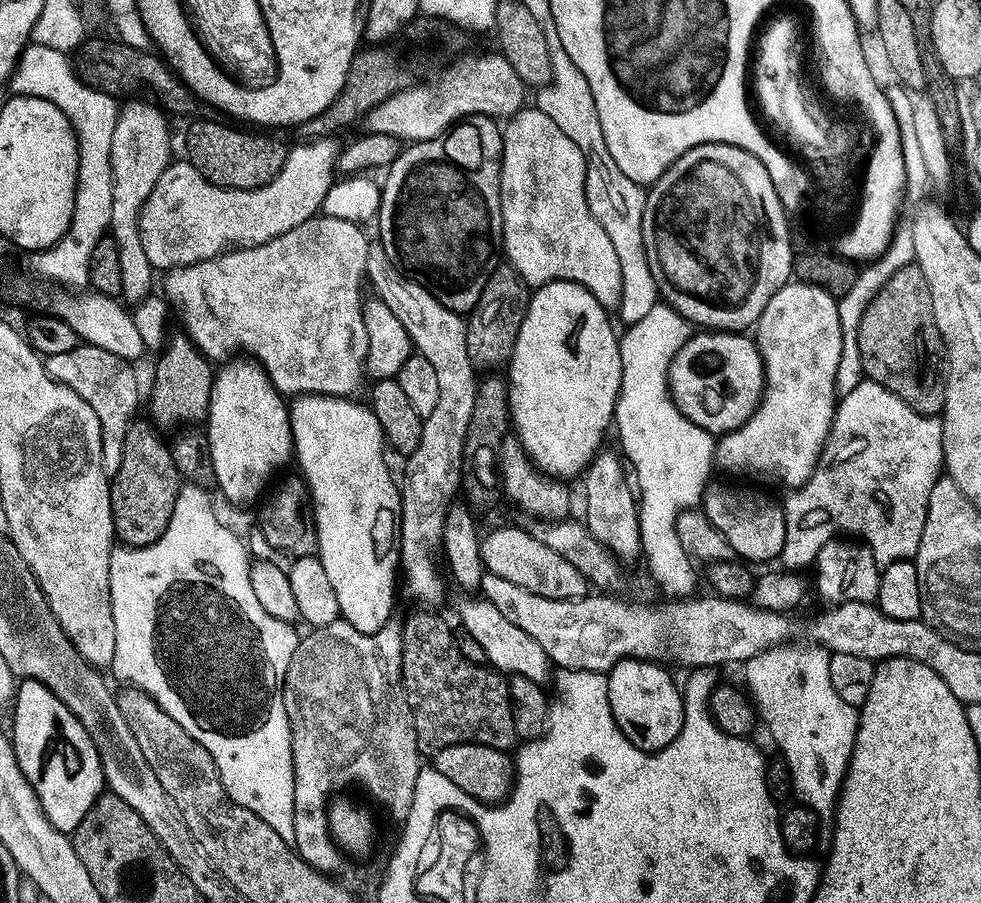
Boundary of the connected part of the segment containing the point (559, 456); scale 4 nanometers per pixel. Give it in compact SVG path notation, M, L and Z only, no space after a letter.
M569 280L541 284L531 293L518 342L507 365L508 410L514 435L520 439L533 464L553 478L579 477L601 451L604 431L609 431L616 415L616 399L622 382L622 358L618 332L608 321L609 309L603 308L582 285Z

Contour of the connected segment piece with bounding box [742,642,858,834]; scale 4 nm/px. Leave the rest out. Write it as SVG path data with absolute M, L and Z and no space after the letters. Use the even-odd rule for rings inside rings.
M797 642L782 644L778 648L768 648L762 654L745 660L742 665L744 680L759 717L768 723L768 732L776 739L779 755L790 766L792 790L795 799L805 804L820 820L821 833L831 833L836 819L836 801L840 798L840 787L844 784L844 775L848 772L848 763L856 741L857 709L851 708L830 683L828 669L829 653L819 646L803 648Z

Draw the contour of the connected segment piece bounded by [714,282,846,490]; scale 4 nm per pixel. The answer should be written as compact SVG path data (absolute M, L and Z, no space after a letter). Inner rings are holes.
M789 282L766 302L760 319L754 325L756 347L764 363L764 395L751 418L738 430L723 433L716 440L714 464L732 476L749 476L764 484L781 484L784 490L801 488L816 469L816 460L836 416L838 393L836 375L842 358L846 329L840 325L837 297L813 284Z

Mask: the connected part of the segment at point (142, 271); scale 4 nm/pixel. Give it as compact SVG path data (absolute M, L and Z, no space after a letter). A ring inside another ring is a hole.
M128 100L119 105L114 122L114 138L110 141L110 166L112 167L112 181L114 182L114 206L110 206L110 235L118 246L118 259L122 265L122 296L125 301L139 302L153 291L152 275L154 269L150 258L146 258L146 250L142 250L140 237L140 211L150 198L150 190L154 188L158 178L173 163L172 136L168 133L169 117L162 111L159 103L151 104L148 100Z

